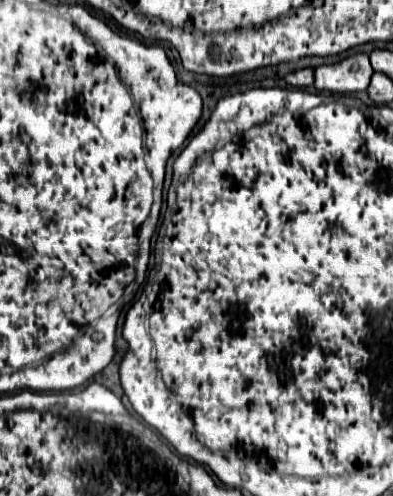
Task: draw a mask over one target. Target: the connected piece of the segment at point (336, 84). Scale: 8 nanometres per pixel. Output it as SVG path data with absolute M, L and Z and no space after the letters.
M353 53L339 63L321 65L315 69L315 87L333 93L357 93L367 91L373 75L367 53Z

